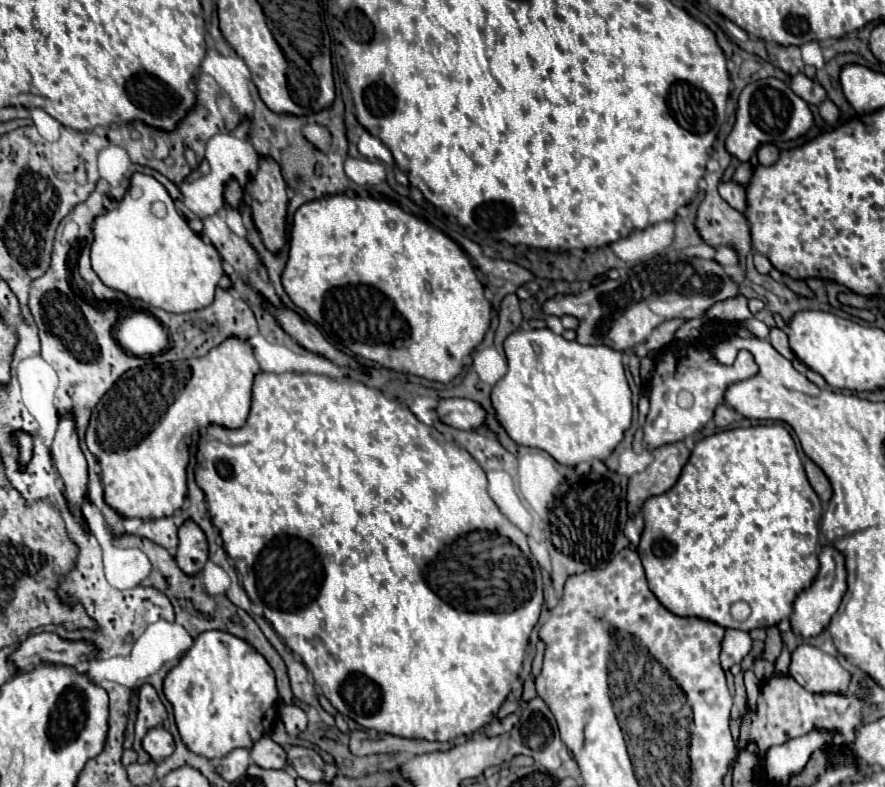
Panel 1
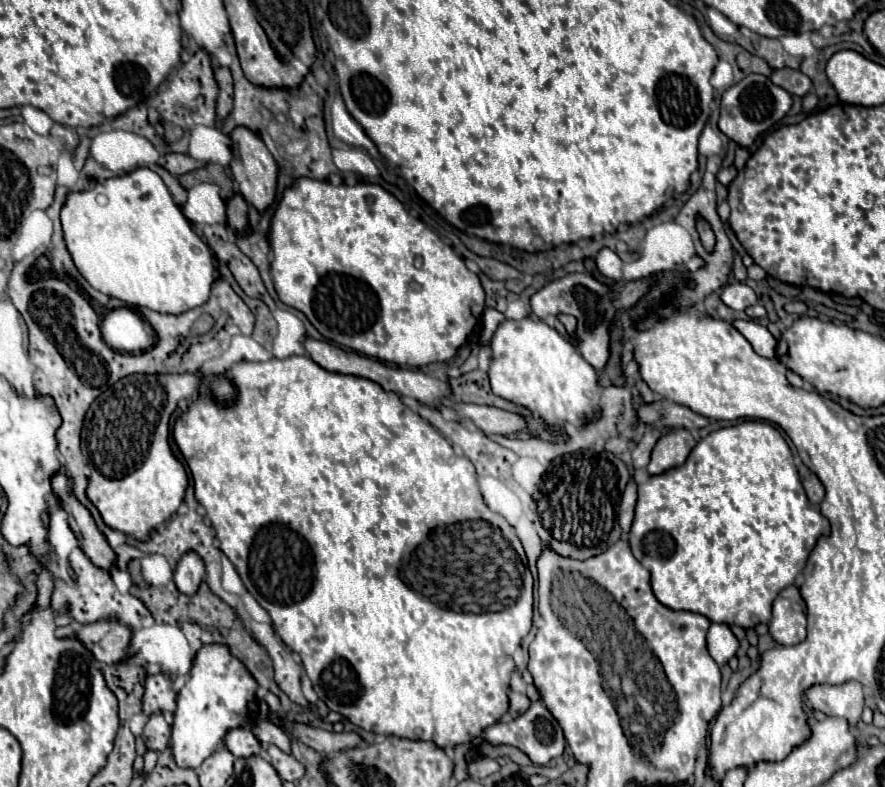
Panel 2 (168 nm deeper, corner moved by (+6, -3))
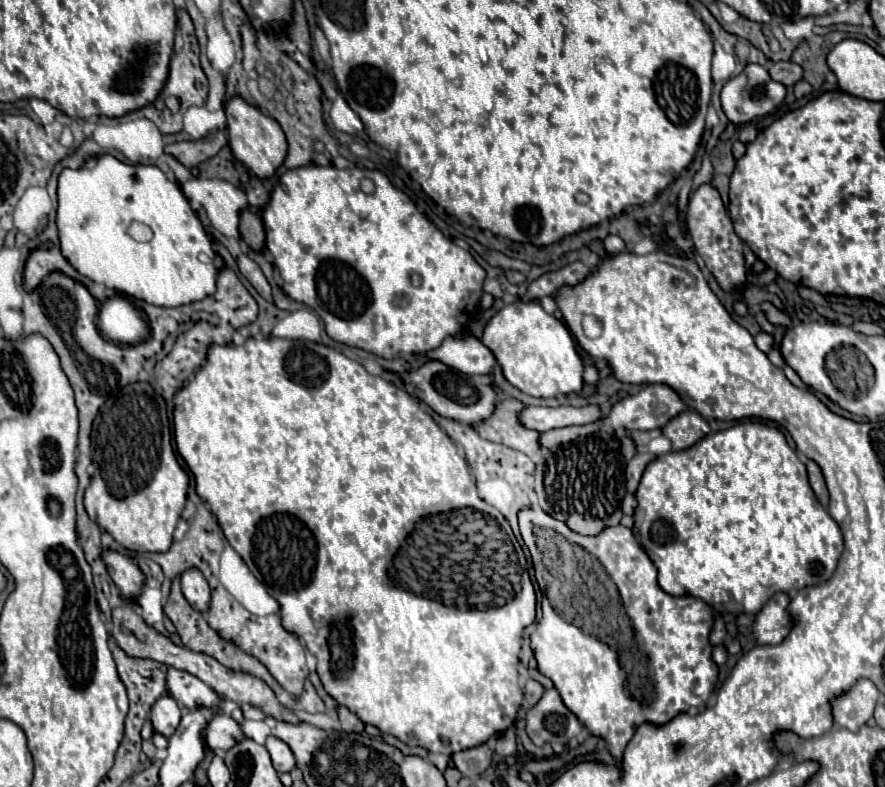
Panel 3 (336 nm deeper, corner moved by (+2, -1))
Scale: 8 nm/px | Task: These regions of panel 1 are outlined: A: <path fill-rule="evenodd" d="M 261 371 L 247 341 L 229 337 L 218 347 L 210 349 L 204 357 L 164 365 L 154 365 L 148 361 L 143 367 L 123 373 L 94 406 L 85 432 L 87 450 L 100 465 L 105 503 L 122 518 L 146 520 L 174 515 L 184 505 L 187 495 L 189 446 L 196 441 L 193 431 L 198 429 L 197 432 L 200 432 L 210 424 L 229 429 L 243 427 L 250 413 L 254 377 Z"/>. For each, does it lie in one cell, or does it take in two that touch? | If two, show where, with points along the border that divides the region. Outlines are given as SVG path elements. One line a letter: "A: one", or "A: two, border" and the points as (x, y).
A: one

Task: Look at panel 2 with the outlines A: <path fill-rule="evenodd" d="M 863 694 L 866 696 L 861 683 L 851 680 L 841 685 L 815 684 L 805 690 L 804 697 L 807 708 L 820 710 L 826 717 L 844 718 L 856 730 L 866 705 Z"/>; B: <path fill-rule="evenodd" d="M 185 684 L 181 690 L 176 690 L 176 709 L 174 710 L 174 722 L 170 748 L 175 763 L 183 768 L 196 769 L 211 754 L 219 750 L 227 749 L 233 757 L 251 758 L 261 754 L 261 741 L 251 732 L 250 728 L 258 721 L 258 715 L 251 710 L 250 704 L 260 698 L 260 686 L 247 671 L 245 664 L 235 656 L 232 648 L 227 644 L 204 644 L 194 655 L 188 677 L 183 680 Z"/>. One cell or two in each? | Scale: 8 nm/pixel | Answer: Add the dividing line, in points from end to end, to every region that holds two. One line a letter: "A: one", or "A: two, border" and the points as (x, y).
A: one
B: two, border (249, 729), (235, 727), (230, 730), (225, 735), (226, 748)

